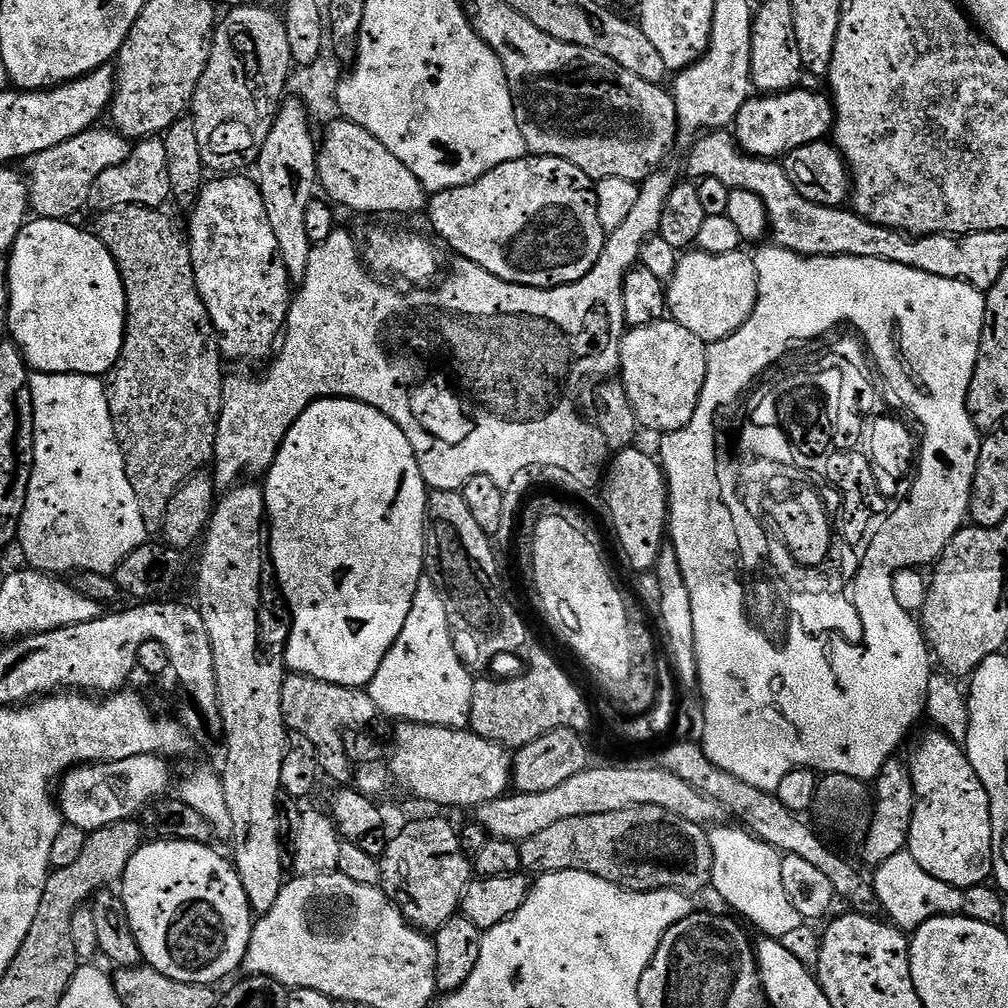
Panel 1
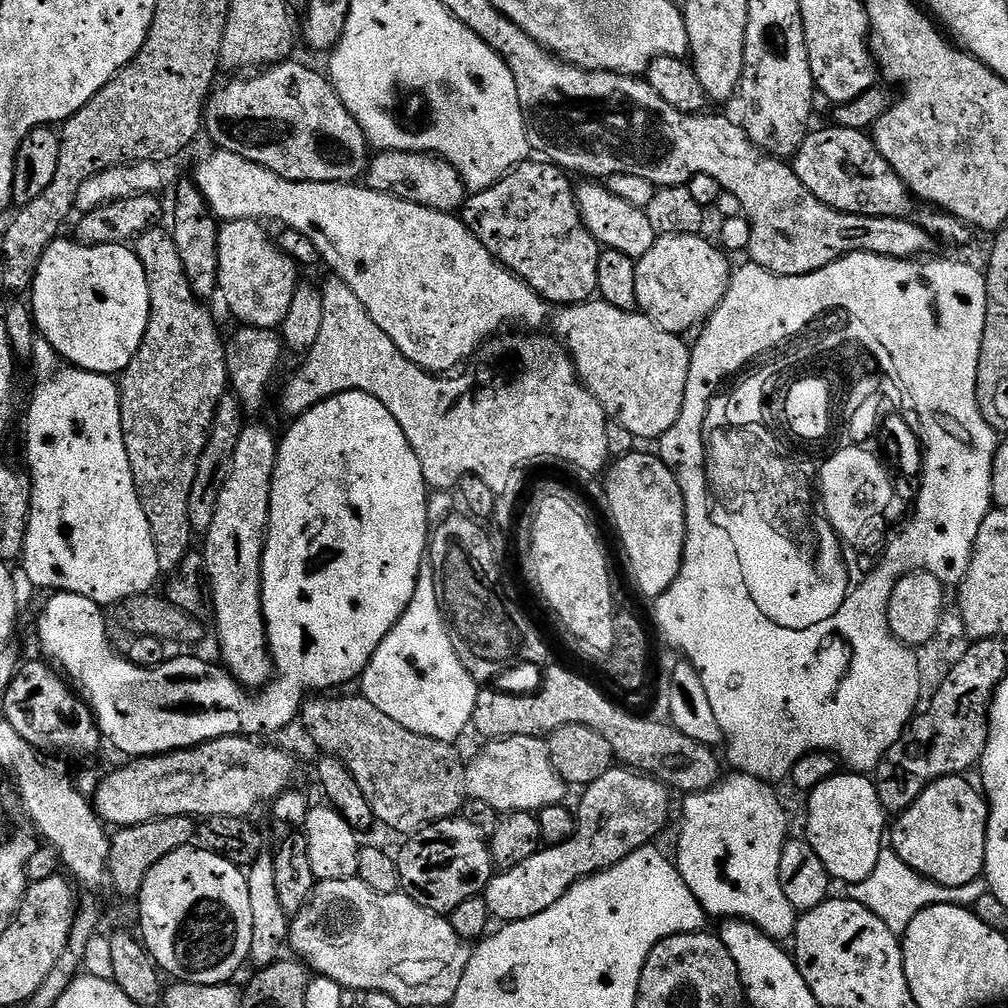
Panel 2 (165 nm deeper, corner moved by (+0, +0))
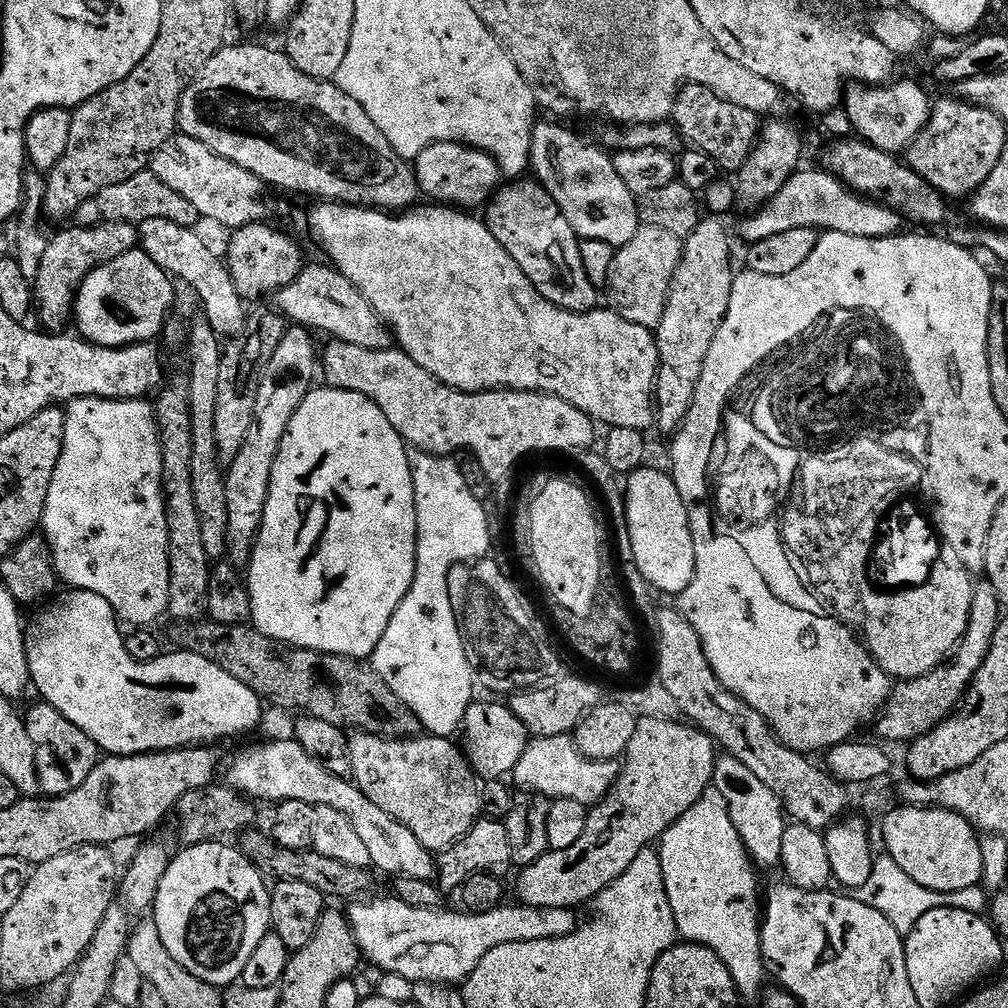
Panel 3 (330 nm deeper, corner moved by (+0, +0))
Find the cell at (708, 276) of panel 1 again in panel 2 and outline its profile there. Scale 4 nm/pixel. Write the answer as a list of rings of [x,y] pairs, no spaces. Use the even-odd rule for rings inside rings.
[[[700,234],[657,235],[654,246],[650,246],[650,250],[646,250],[646,254],[642,254],[642,258],[636,261],[634,274],[636,306],[643,315],[650,318],[650,322],[654,322],[654,326],[662,326],[662,330],[667,332],[688,334],[695,324],[703,325],[722,302],[732,281],[734,264],[728,261],[731,259],[715,243],[712,245],[710,241],[703,240],[704,238]]]

